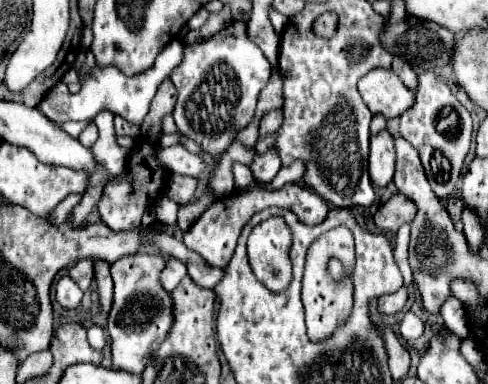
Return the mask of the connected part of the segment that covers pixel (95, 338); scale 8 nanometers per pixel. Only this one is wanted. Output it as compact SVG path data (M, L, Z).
M98 327L88 329L88 343L90 343L90 347L92 347L92 349L102 351L102 349L106 347L106 339L108 339L106 331L102 331L102 329L98 329Z

